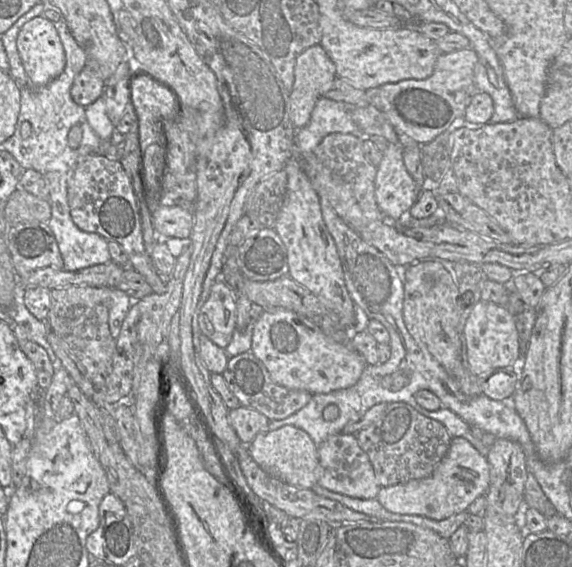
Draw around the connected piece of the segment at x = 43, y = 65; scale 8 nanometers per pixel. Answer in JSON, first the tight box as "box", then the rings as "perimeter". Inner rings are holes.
{"box":[16,17,65,87],"perimeter":[[[34,17],[20,29],[16,47],[30,87],[43,87],[65,68],[64,50],[53,22]]]}

